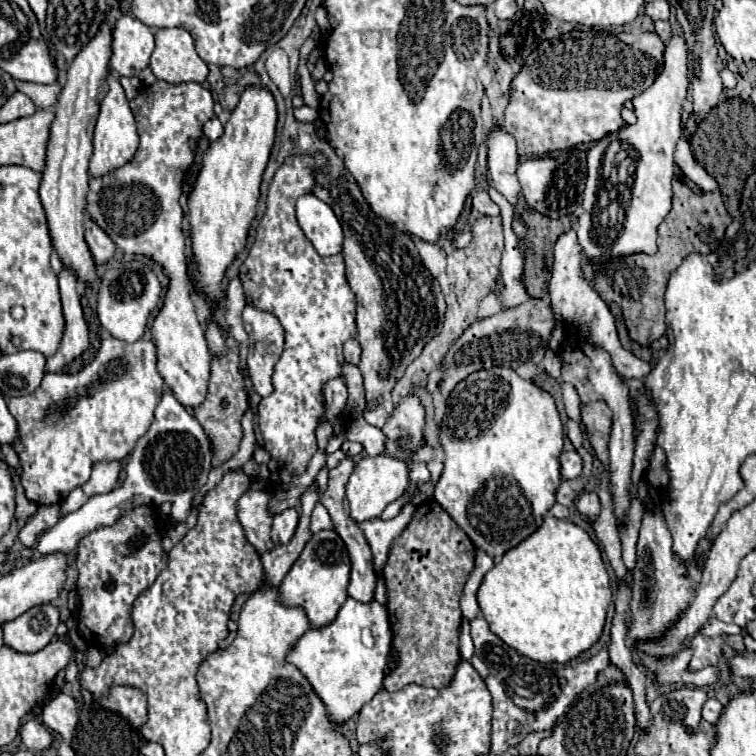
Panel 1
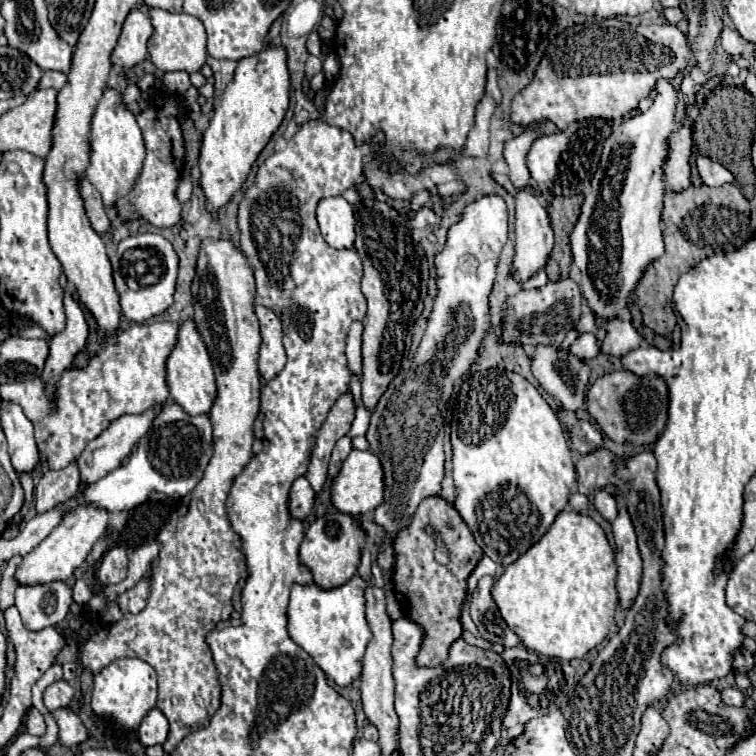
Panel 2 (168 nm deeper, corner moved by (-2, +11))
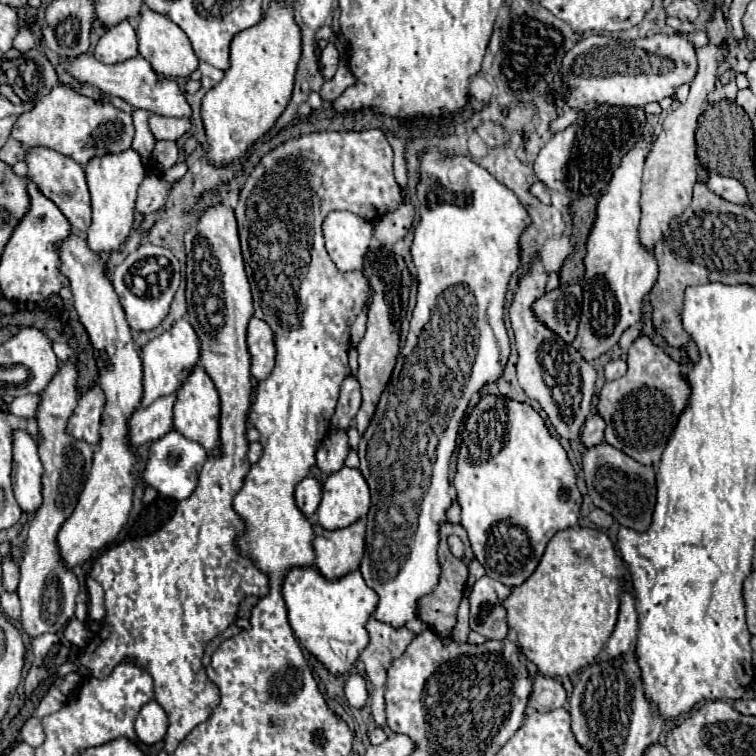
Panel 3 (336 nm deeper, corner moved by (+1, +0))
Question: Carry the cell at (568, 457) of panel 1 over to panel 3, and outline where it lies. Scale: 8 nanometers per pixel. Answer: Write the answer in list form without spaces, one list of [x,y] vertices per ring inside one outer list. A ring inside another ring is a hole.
[[[592,415],[586,419],[584,423],[584,431],[582,431],[582,443],[586,447],[592,447],[592,445],[598,445],[604,441],[604,427],[606,427],[606,421],[602,419],[602,415]]]

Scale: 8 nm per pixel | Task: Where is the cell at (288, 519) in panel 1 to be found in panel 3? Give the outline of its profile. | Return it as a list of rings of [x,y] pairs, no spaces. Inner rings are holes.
[[[304,477],[296,487],[296,503],[306,517],[312,517],[322,499],[322,485],[316,477]]]

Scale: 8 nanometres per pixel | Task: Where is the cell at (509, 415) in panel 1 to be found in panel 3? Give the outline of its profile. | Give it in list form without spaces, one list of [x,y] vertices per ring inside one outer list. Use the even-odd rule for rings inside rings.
[[[486,395],[468,413],[454,487],[462,507],[462,527],[468,531],[476,559],[484,565],[486,575],[508,587],[522,585],[538,567],[544,547],[554,533],[574,527],[580,517],[582,495],[576,485],[574,467],[560,441],[548,433],[544,419],[530,405],[506,397]]]

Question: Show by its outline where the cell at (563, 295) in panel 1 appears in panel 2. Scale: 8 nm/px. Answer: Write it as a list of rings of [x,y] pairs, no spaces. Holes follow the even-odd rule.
[[[597,318],[597,326],[605,330],[601,352],[609,356],[623,358],[631,350],[637,350],[641,344],[641,336],[633,328],[633,324],[623,318]]]

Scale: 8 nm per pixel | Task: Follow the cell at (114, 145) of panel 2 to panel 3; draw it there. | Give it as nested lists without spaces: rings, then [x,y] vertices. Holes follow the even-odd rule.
[[[128,149],[118,155],[104,155],[92,159],[86,165],[86,181],[92,197],[92,223],[86,231],[86,243],[94,253],[112,253],[130,237],[134,225],[136,195],[144,173],[144,163],[134,149]]]

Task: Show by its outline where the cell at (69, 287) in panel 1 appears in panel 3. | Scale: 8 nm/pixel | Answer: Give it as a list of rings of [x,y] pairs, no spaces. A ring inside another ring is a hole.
[[[74,361],[60,365],[60,371],[42,391],[42,401],[36,413],[38,427],[42,433],[38,453],[44,465],[44,475],[42,475],[44,503],[36,511],[28,529],[26,549],[20,561],[20,583],[18,583],[18,595],[22,601],[22,627],[32,637],[60,631],[74,617],[74,605],[78,595],[78,579],[74,571],[68,569],[66,563],[62,561],[56,541],[62,523],[72,515],[78,503],[78,495],[92,467],[92,445],[74,439],[72,435],[66,433],[66,423],[78,401],[76,377],[78,375]]]

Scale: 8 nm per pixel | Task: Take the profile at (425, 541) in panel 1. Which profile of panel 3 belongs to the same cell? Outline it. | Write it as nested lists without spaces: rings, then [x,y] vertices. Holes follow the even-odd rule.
[[[444,523],[444,525],[442,525],[442,531],[440,531],[440,563],[442,563],[440,583],[438,583],[438,587],[436,587],[434,593],[430,593],[430,595],[426,595],[426,597],[422,597],[422,599],[418,601],[418,617],[420,617],[424,623],[428,623],[446,643],[450,641],[450,631],[452,631],[452,627],[456,625],[456,611],[458,611],[458,605],[460,605],[460,599],[462,599],[462,593],[464,593],[464,587],[466,587],[466,579],[468,579],[468,567],[466,567],[460,559],[456,559],[456,557],[450,553],[450,549],[448,549],[446,539],[448,539],[450,535],[458,535],[458,537],[462,539],[462,543],[464,543],[464,547],[466,547],[466,549],[464,549],[464,555],[466,555],[468,559],[474,557],[464,527],[462,527],[462,525]]]

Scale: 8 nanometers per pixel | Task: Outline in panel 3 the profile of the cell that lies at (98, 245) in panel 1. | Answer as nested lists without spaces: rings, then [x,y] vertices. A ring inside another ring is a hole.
[[[32,147],[26,153],[24,161],[28,167],[28,177],[36,183],[40,193],[56,203],[56,207],[70,219],[74,231],[86,233],[86,229],[90,227],[90,219],[92,219],[90,217],[92,207],[90,207],[90,193],[88,193],[88,185],[86,185],[86,177],[84,177],[84,167],[80,163],[72,161],[70,157],[66,157],[54,149],[48,149],[48,147]]]

